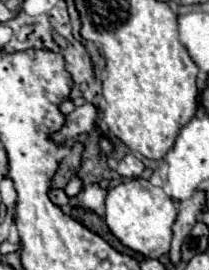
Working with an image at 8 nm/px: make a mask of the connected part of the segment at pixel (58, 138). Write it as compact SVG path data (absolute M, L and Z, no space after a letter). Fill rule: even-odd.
M83 104L83 106L77 106L75 112L65 116L65 124L49 138L55 144L63 144L65 140L71 140L79 134L95 132L95 130L97 130L97 108L93 104Z

